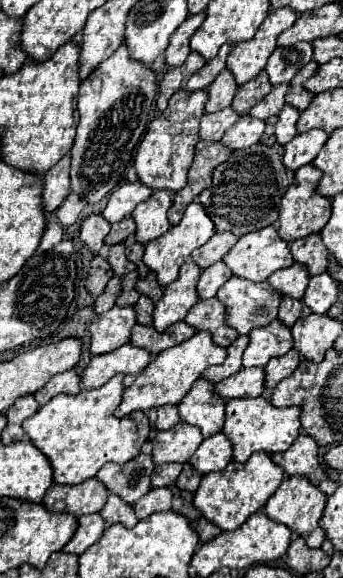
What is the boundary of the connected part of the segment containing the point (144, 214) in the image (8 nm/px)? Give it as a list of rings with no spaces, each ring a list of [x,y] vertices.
[[[153,191],[153,195],[139,203],[135,207],[135,211],[131,213],[131,217],[137,223],[137,241],[139,243],[149,243],[161,235],[165,235],[169,231],[169,221],[167,221],[167,209],[171,207],[171,199],[173,193],[169,191]]]

